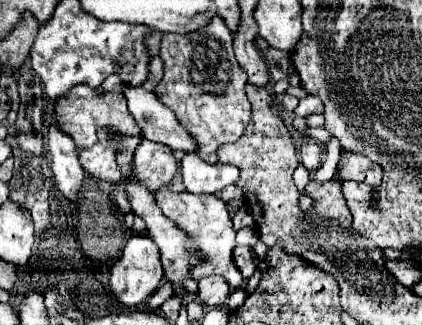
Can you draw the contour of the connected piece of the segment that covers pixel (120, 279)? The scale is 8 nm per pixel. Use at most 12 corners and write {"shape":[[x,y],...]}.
{"shape":[[133,234],[111,268],[125,306],[145,302],[163,278],[159,248]]}

